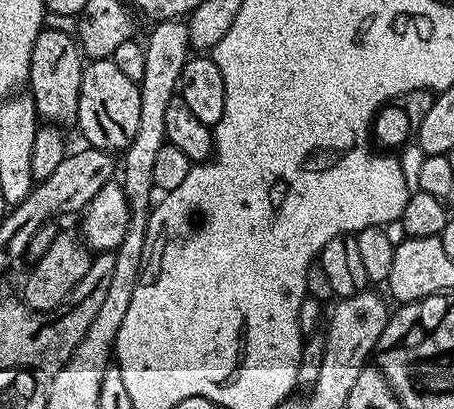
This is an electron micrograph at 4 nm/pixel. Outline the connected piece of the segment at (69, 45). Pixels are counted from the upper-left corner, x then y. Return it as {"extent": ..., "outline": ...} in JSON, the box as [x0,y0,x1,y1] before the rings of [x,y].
{"extent":[27,27,83,126],"outline":[[[42,27],[39,38],[35,38],[35,50],[31,50],[27,92],[32,96],[37,115],[44,123],[66,126],[76,121],[82,78],[83,53],[76,39],[63,30]]]}

